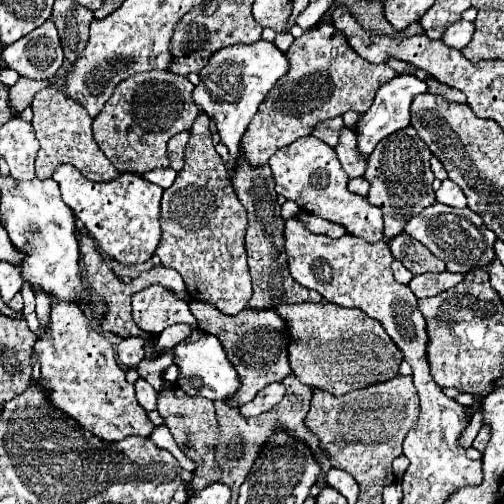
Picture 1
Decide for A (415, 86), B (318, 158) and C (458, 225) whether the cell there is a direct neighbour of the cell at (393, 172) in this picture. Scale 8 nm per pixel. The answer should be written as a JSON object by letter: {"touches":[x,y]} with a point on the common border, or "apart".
{"A":{"touches":[386,136]},"B":{"touches":[382,214]},"C":{"touches":[417,214]}}

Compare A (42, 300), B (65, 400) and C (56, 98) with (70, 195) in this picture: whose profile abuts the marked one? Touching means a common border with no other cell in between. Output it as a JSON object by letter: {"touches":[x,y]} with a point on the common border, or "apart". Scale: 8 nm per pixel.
{"A":"apart","B":"apart","C":{"touches":[82,173]}}

